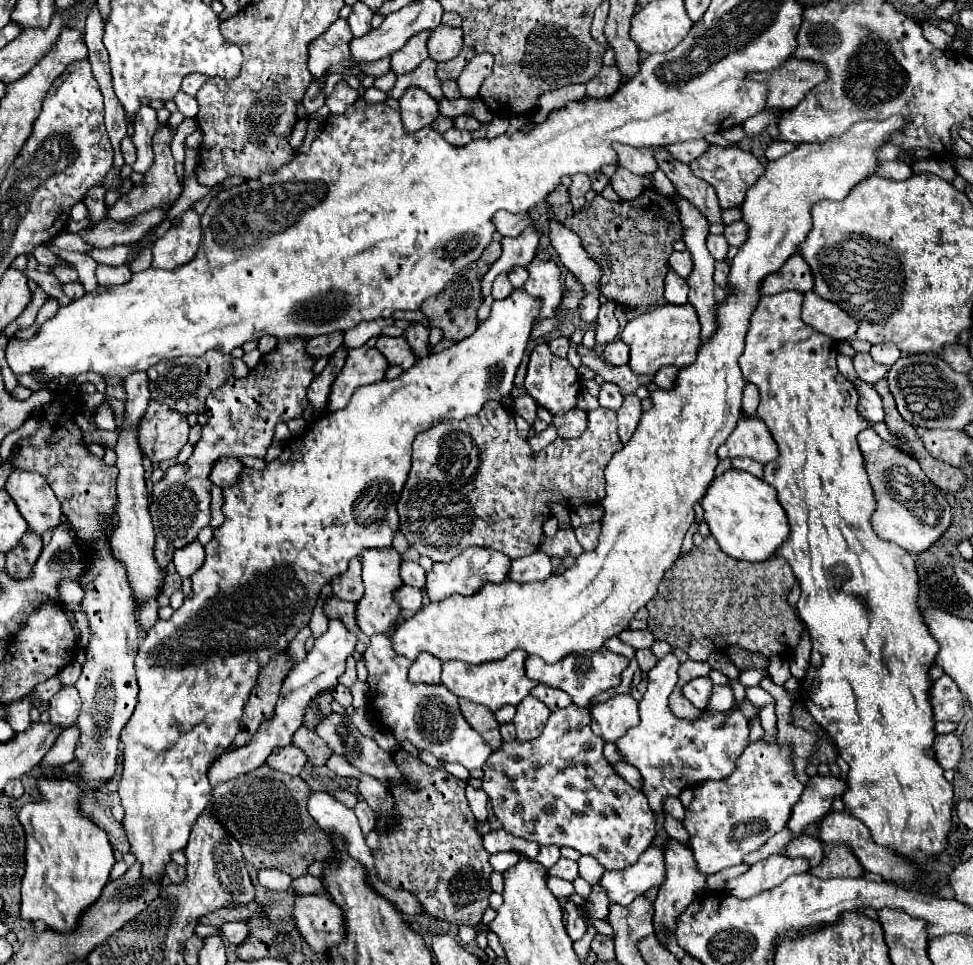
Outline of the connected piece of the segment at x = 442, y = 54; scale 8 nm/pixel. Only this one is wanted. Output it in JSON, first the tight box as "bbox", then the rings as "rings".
{"bbox":[428,24,464,62],"rings":[[[444,24],[434,28],[430,38],[428,38],[430,58],[438,60],[438,62],[452,60],[454,56],[460,54],[462,46],[464,46],[462,30],[460,28],[450,28],[450,26],[444,26]]]}

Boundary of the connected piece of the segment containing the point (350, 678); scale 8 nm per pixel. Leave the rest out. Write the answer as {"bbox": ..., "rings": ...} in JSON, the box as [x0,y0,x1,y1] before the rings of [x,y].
{"bbox":[338,658,356,688],"rings":[[[348,658],[346,670],[344,670],[344,674],[338,678],[338,682],[344,684],[344,686],[348,686],[348,688],[352,688],[352,684],[356,682],[356,660],[354,660],[354,658]]]}

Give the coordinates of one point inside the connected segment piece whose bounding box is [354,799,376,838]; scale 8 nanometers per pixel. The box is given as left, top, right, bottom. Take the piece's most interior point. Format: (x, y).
(366, 817)

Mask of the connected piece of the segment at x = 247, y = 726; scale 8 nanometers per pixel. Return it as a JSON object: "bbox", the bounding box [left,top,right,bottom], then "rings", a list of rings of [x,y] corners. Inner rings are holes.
{"bbox":[232,654,290,746],"rings":[[[280,654],[278,660],[272,660],[262,670],[262,674],[258,676],[258,682],[250,694],[250,700],[244,706],[240,734],[238,734],[238,738],[234,738],[232,746],[248,744],[248,740],[258,730],[258,726],[274,714],[274,706],[278,702],[278,692],[280,692],[280,686],[282,686],[282,680],[284,680],[288,668],[290,668],[290,662],[288,662],[286,654]]]}

